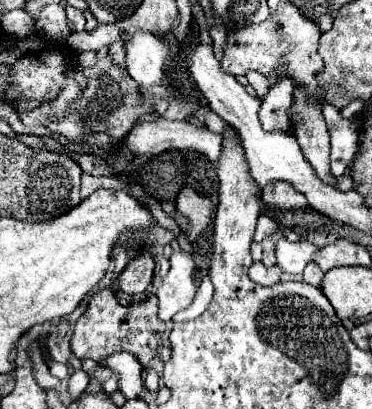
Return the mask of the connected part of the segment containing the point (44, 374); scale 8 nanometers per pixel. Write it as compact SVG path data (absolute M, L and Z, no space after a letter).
M37 343L31 346L30 357L33 363L33 375L35 380L45 390L55 388L59 383L59 379L55 379L50 373L45 361L43 360L42 351Z

